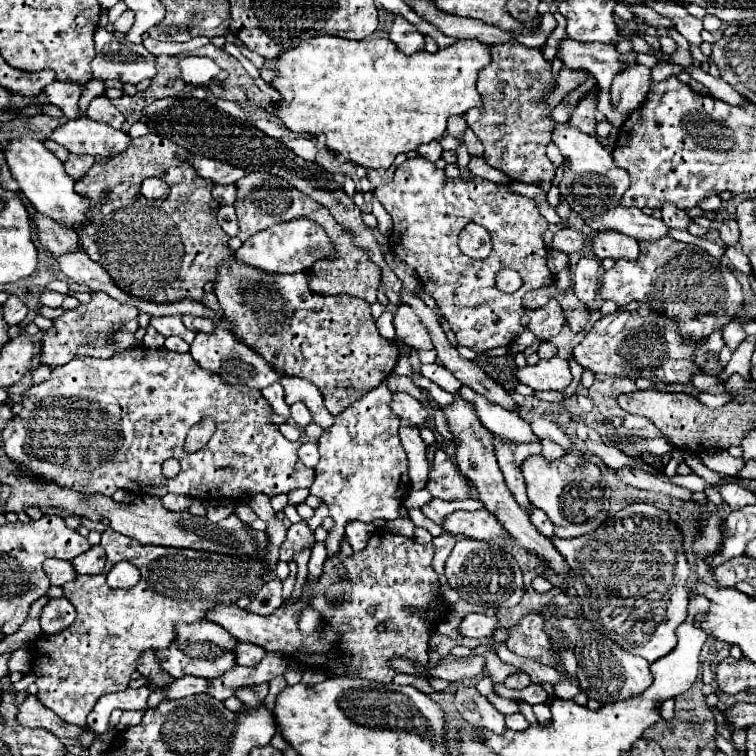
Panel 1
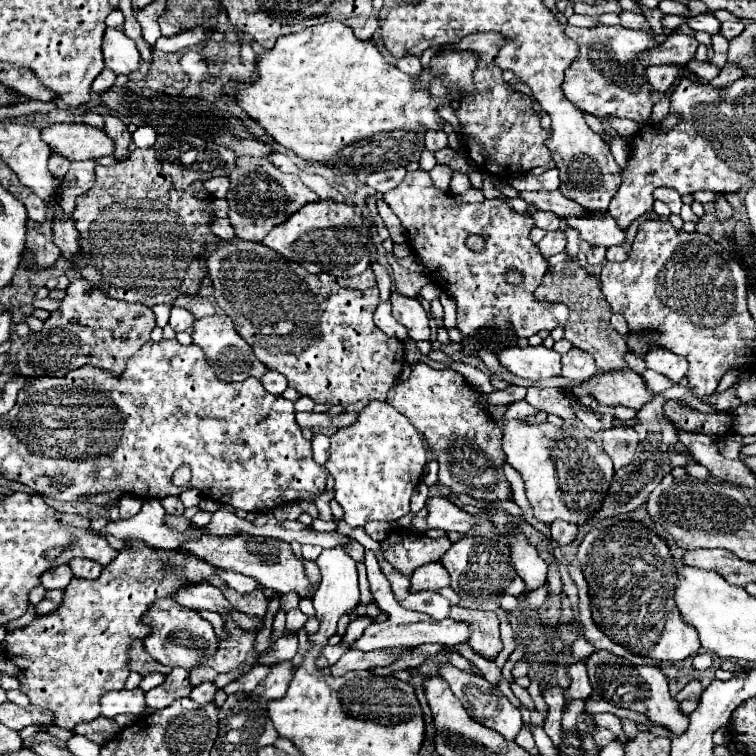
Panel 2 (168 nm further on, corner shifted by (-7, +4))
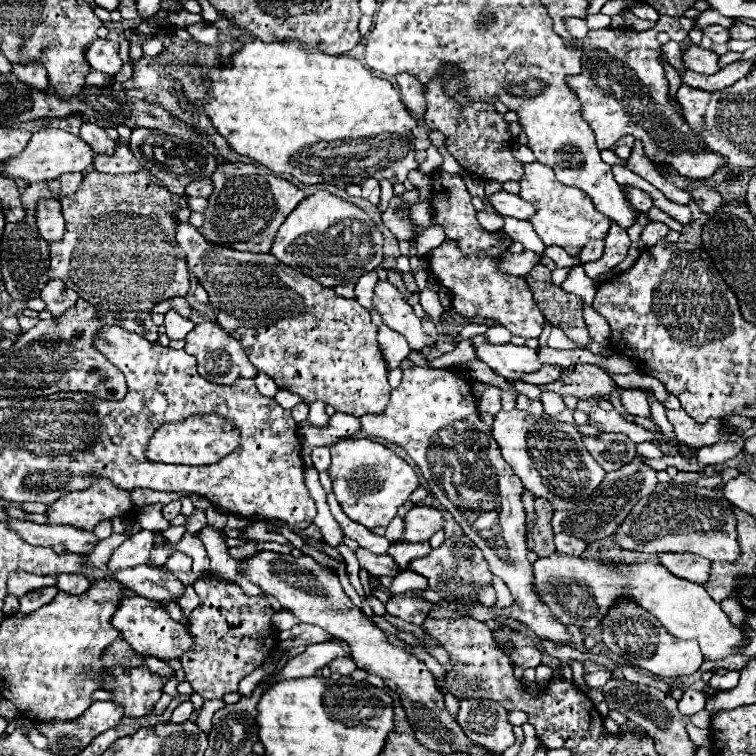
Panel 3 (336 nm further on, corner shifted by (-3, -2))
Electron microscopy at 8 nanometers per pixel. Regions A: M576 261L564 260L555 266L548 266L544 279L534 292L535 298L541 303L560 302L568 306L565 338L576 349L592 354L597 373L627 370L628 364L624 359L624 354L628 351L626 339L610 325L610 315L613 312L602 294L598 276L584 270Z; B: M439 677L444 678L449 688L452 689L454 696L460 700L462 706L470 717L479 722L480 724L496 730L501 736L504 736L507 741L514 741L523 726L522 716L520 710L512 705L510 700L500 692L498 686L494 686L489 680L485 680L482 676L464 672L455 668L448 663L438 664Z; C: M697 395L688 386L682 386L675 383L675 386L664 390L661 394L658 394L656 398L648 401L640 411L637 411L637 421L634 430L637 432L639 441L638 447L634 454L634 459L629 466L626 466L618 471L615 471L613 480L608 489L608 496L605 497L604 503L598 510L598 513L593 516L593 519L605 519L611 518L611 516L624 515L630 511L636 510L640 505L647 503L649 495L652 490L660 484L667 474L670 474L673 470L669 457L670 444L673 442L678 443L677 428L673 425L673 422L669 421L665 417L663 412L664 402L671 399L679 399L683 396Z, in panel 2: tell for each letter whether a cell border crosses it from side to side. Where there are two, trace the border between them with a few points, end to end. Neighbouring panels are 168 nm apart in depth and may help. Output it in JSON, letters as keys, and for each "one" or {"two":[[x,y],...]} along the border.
{"A":"one","B":"one","C":"one"}

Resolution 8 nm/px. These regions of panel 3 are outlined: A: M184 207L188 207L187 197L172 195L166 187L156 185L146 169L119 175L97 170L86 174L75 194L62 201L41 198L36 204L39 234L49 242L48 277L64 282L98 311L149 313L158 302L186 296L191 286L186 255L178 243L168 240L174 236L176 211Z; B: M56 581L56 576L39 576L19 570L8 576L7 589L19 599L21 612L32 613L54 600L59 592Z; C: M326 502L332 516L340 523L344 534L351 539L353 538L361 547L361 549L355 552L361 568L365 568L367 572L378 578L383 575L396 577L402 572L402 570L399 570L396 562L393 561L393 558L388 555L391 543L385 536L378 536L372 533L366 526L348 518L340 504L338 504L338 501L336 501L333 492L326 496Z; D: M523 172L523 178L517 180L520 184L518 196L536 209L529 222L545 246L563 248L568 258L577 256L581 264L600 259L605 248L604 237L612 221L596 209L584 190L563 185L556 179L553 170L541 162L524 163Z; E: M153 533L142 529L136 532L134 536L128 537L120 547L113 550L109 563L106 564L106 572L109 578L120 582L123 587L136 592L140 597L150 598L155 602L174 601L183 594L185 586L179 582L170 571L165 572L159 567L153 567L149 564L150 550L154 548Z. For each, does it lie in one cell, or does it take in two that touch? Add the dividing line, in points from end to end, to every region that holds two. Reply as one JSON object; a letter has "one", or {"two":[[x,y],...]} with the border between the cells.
{"A":{"two":[[61,201],[64,233],[60,239],[49,243]]},"B":{"two":[[54,585],[45,585],[18,598]]},"C":{"two":[[361,549],[368,549],[378,554],[387,554]]},"D":{"two":[[603,239],[589,240],[581,248],[577,256]]},"E":{"two":[[148,564],[141,563],[131,568],[119,569],[109,575]]}}

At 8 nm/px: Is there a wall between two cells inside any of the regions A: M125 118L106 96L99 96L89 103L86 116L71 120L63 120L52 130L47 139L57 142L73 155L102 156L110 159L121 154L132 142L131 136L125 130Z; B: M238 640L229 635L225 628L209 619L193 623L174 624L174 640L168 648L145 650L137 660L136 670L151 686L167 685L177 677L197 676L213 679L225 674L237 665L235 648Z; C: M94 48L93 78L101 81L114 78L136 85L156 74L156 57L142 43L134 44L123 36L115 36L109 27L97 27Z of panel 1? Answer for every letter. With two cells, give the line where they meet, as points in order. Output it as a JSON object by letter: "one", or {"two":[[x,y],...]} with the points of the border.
{"A":{"two":[[86,116],[98,122],[106,123],[117,130],[124,130]]},"B":{"two":[[155,651],[154,656],[158,665],[173,679]]},"C":"one"}

